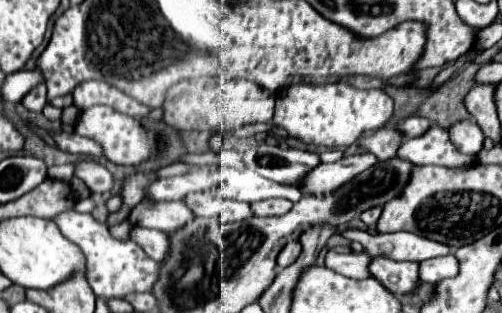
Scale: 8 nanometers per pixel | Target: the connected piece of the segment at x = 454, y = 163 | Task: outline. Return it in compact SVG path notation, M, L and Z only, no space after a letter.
M431 125L421 137L403 139L397 157L411 161L413 165L441 165L441 167L459 167L471 163L473 157L459 155L455 145L449 139L449 131L437 125Z

